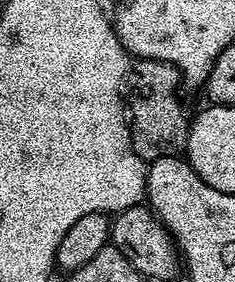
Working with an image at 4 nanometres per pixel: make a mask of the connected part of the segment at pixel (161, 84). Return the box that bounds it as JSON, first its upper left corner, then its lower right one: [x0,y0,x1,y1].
[129,58,189,164]

